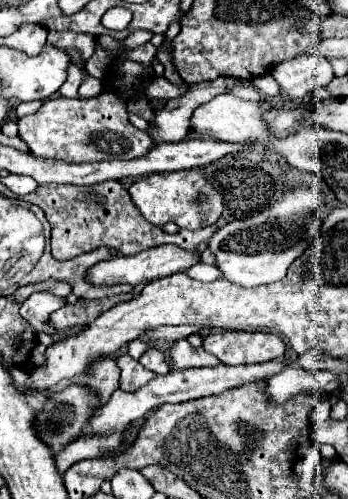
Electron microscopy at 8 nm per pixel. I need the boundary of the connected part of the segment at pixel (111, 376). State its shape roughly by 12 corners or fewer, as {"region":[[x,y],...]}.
{"region":[[113,358],[99,360],[83,386],[99,394],[101,406],[119,388]]}

